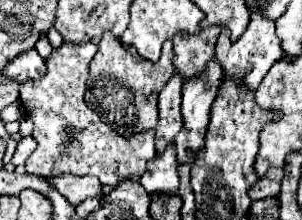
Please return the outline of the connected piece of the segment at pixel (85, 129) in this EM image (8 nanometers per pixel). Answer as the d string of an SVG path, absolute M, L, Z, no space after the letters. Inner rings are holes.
M90 41L84 45L62 45L48 57L48 73L44 77L38 81L24 81L20 85L20 101L34 123L32 137L38 143L36 151L26 161L26 173L48 179L64 173L78 177L94 175L102 185L116 185L120 177L142 175L146 171L146 163L156 157L154 129L122 137L102 123L100 117L84 103L88 65L94 53L96 45Z

